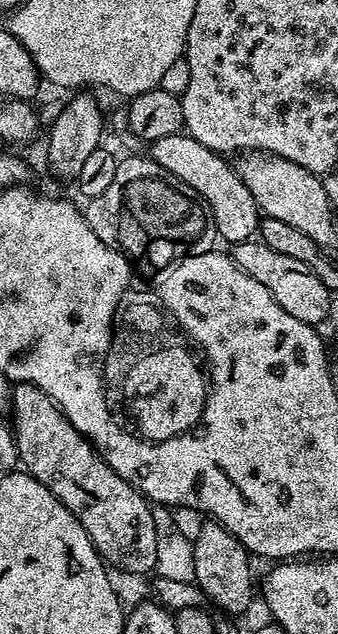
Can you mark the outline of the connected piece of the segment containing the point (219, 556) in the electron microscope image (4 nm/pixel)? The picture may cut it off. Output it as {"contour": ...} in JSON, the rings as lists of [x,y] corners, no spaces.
{"contour":[[[204,520],[204,525],[193,533],[193,571],[195,584],[204,598],[212,601],[223,615],[243,613],[251,605],[251,561],[247,548],[217,521]]]}

